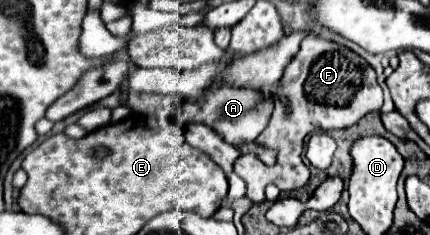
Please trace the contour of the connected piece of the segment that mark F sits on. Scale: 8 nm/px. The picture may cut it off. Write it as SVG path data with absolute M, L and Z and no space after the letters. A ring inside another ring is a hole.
M314 36L302 40L298 54L284 68L278 96L288 100L288 112L286 106L278 100L270 124L256 138L256 144L260 144L262 148L270 146L276 150L276 164L268 166L256 154L242 154L234 162L234 172L248 184L246 198L252 200L252 204L262 204L266 200L264 191L268 184L276 184L280 186L280 190L294 190L306 184L310 172L304 166L300 154L304 138L312 134L312 128L314 130L348 128L368 112L380 112L382 108L382 88L376 82L374 70L348 48ZM340 94L346 94L346 98L340 100Z

